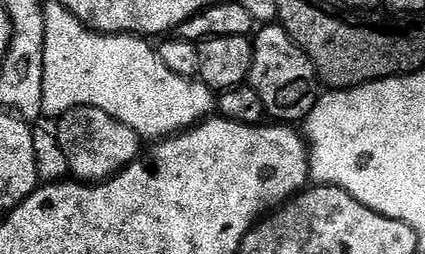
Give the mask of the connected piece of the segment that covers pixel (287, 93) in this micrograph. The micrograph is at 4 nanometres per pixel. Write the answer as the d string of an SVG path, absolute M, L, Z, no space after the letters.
M264 25L252 39L247 82L262 101L265 112L284 125L296 125L307 120L322 94L322 84L312 62L279 25Z

